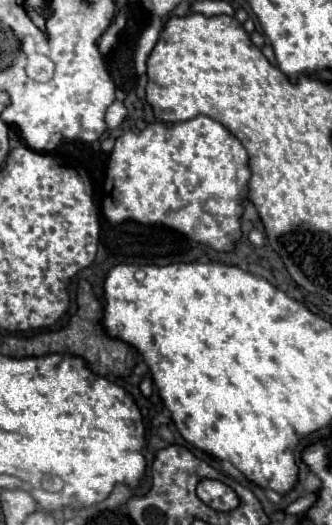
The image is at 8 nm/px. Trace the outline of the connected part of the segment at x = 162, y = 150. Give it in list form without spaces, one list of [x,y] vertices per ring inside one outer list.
[[[196,116],[178,124],[154,122],[142,132],[126,132],[110,154],[102,212],[112,224],[134,220],[168,226],[188,240],[230,252],[240,238],[240,202],[250,180],[244,146],[216,120]]]

